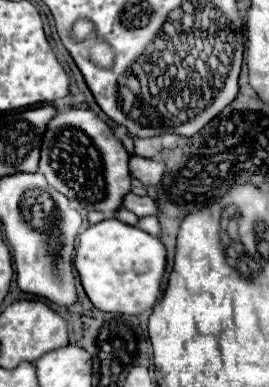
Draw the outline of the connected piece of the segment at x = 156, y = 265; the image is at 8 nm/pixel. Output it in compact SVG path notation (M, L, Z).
M106 218L80 234L74 266L86 296L98 310L138 316L158 300L160 280L166 268L166 248L156 236L142 232L136 226L122 224L116 218Z

